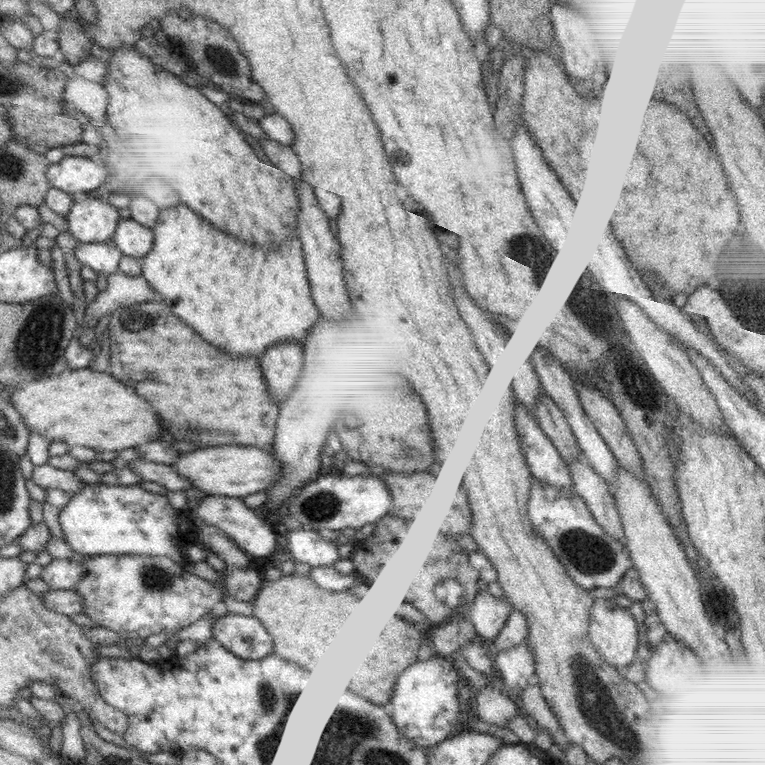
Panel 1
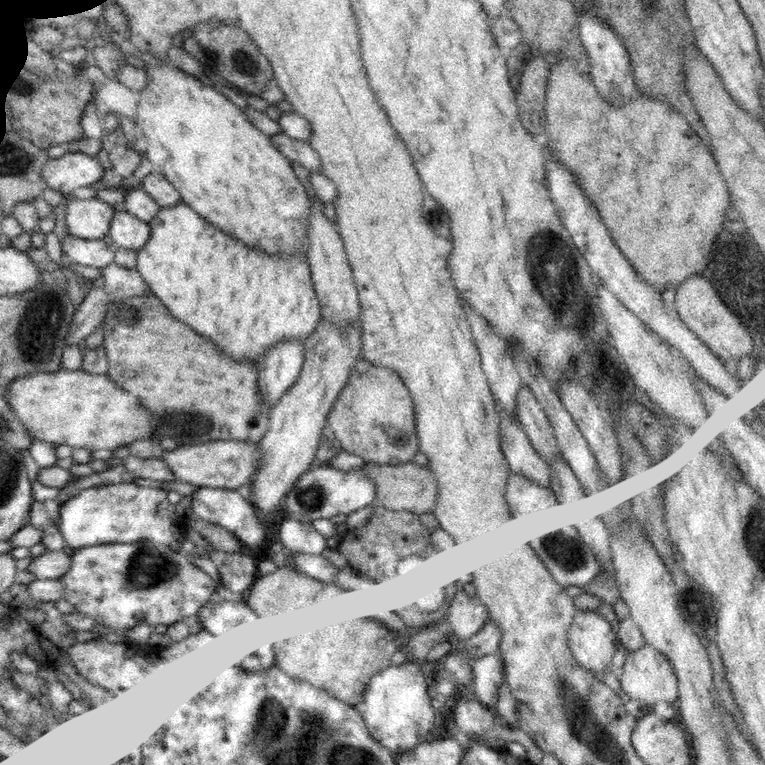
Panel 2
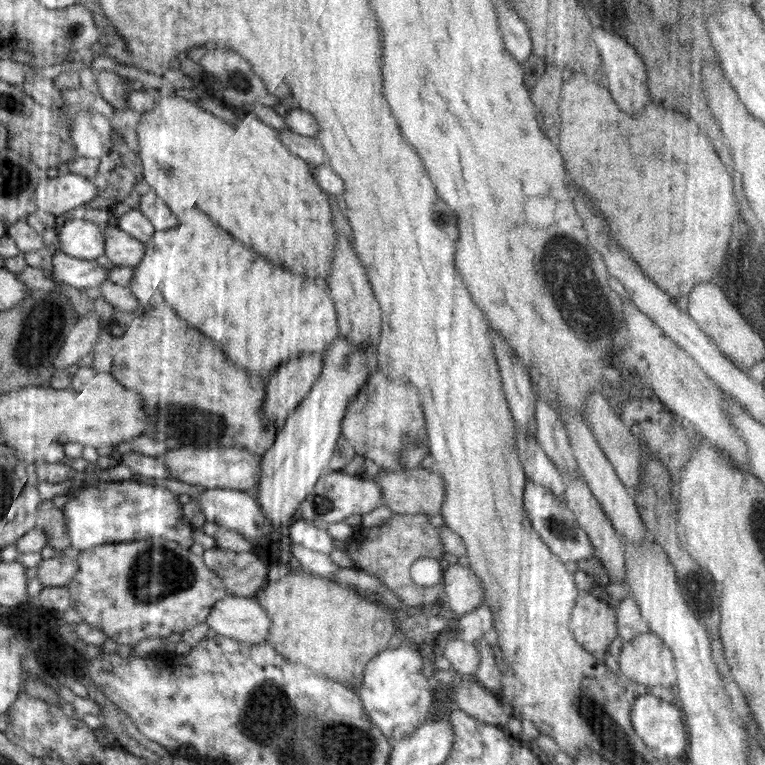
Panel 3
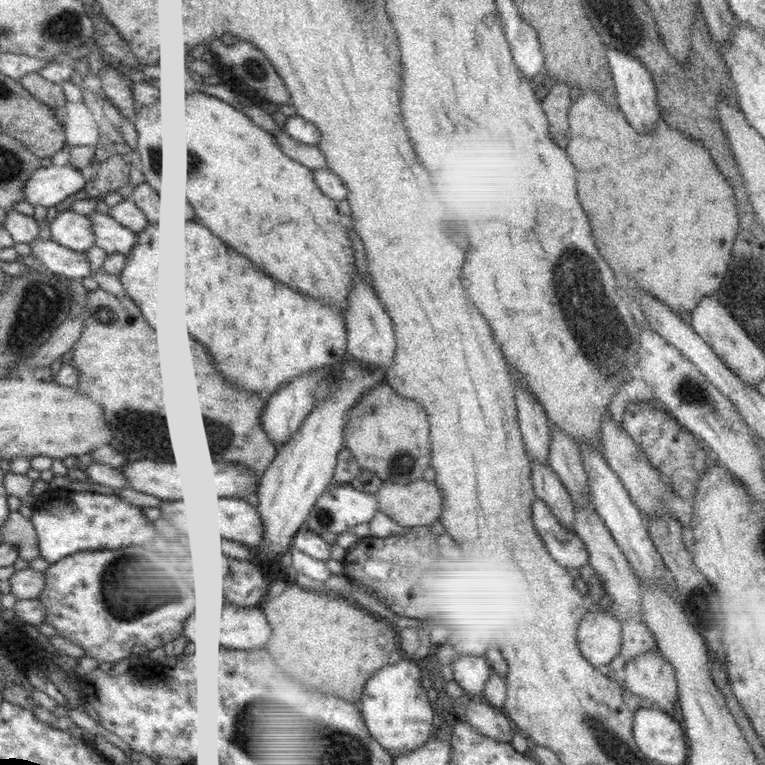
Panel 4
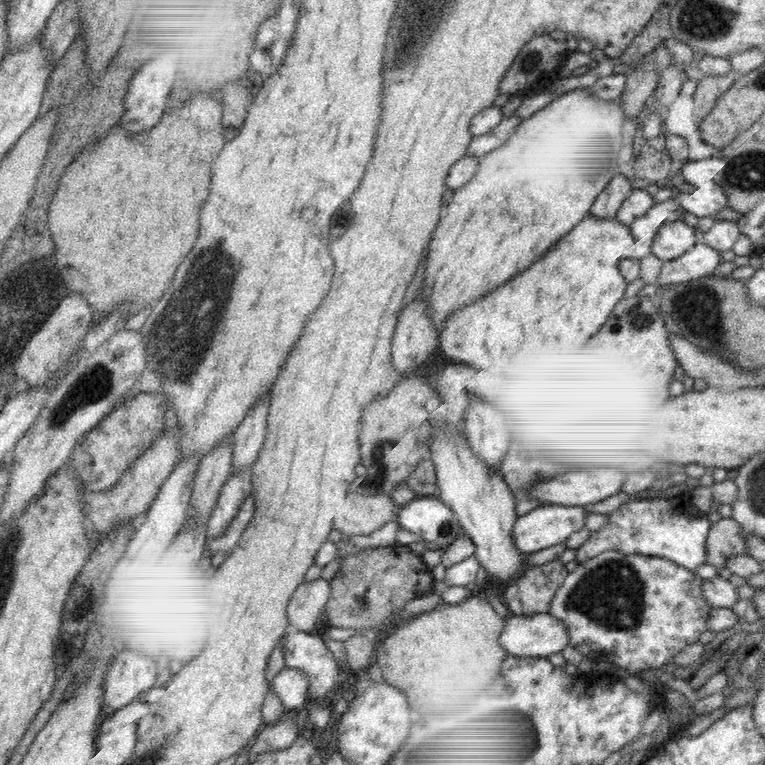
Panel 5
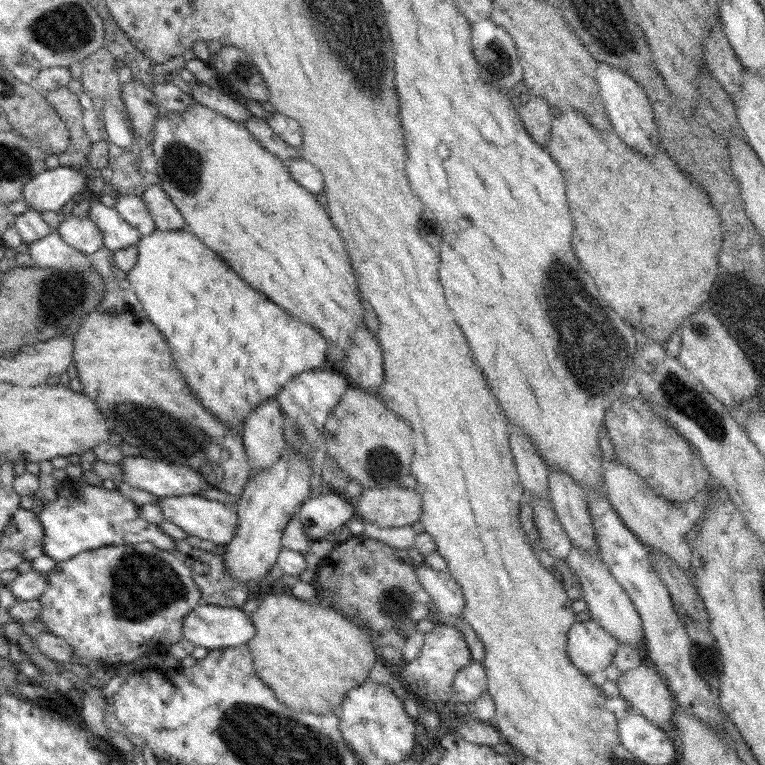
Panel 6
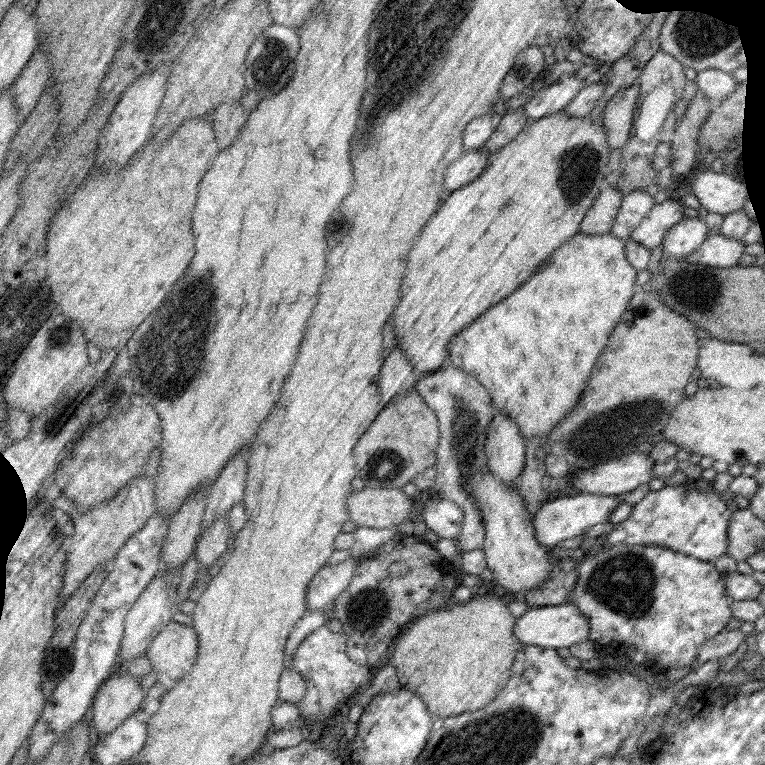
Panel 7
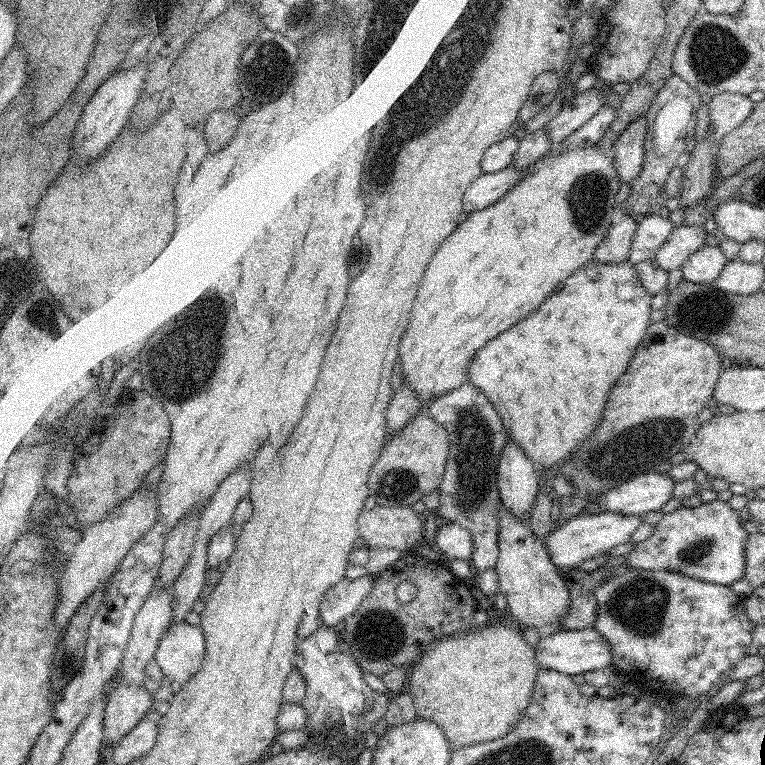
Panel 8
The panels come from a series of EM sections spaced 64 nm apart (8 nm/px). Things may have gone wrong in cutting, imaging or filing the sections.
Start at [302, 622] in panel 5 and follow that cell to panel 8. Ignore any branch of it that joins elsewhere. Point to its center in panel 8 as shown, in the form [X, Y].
[342, 598]

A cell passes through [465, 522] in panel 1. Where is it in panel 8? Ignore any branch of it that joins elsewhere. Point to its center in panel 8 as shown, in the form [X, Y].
[400, 528]

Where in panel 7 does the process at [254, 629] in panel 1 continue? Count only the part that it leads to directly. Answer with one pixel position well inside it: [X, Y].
[555, 627]

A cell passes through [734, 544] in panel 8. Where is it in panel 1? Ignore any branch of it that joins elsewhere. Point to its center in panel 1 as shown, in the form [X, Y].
[103, 520]

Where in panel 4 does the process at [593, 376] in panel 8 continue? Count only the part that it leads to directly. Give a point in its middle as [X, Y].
[261, 335]

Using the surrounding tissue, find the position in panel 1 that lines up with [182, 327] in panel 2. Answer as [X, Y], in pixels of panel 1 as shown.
[182, 333]

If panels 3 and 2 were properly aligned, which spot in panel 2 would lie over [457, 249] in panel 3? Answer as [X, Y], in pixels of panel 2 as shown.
[443, 248]

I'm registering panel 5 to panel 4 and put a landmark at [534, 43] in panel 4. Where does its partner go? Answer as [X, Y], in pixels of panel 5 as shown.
[258, 36]

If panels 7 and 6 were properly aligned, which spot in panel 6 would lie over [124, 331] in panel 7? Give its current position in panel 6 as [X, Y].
[640, 331]

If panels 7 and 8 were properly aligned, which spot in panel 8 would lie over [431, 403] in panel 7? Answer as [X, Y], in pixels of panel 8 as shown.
[440, 421]

